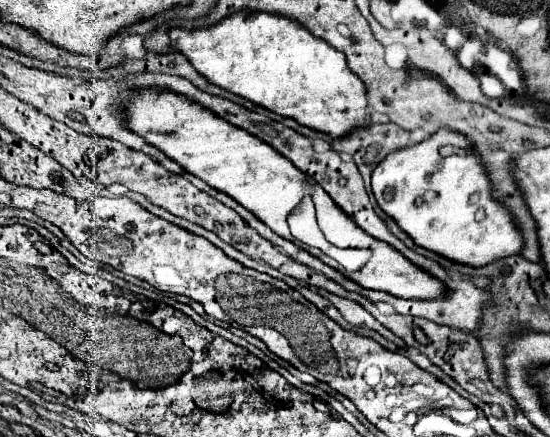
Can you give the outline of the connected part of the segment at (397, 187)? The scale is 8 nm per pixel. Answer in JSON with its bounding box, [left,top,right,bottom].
[372,128,522,266]

